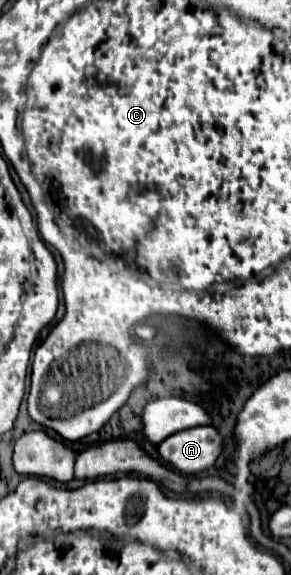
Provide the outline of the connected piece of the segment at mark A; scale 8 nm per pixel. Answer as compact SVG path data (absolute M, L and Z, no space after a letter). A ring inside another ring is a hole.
M196 426L168 436L158 450L182 474L196 474L218 460L224 450L224 438L214 426Z

